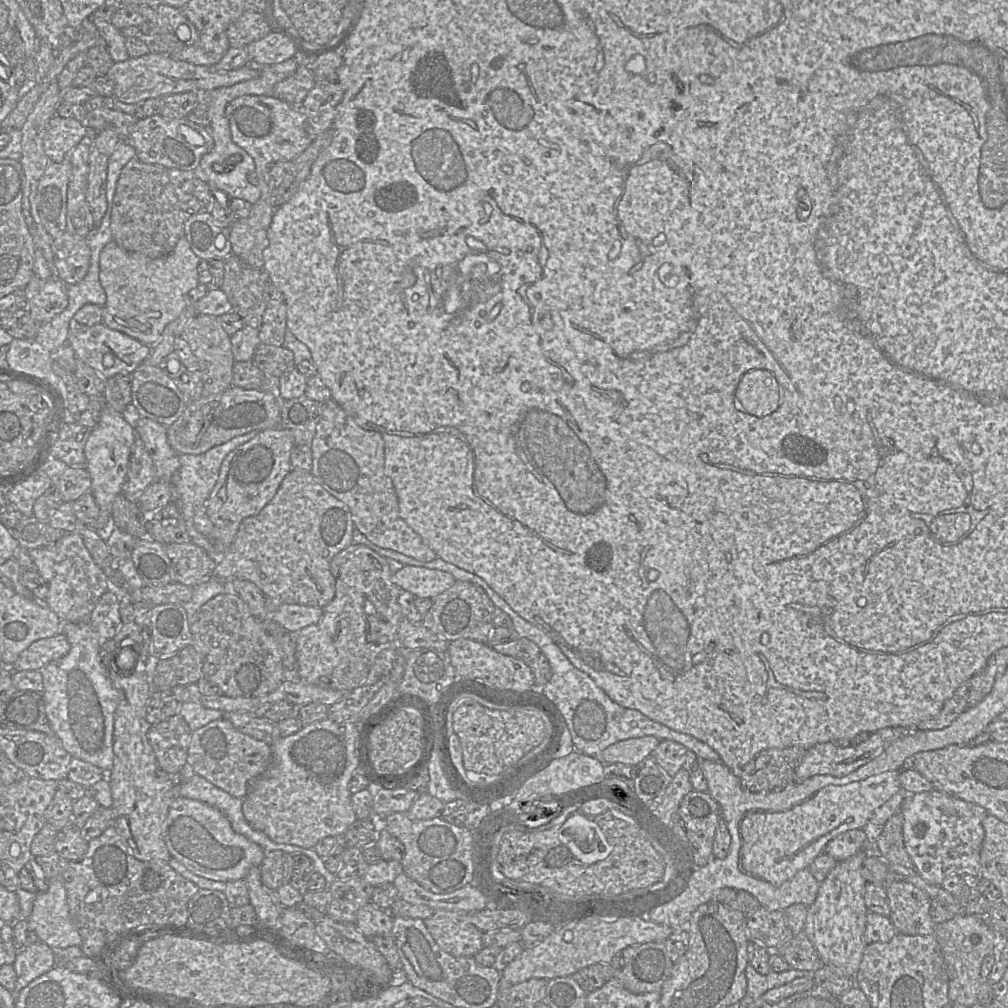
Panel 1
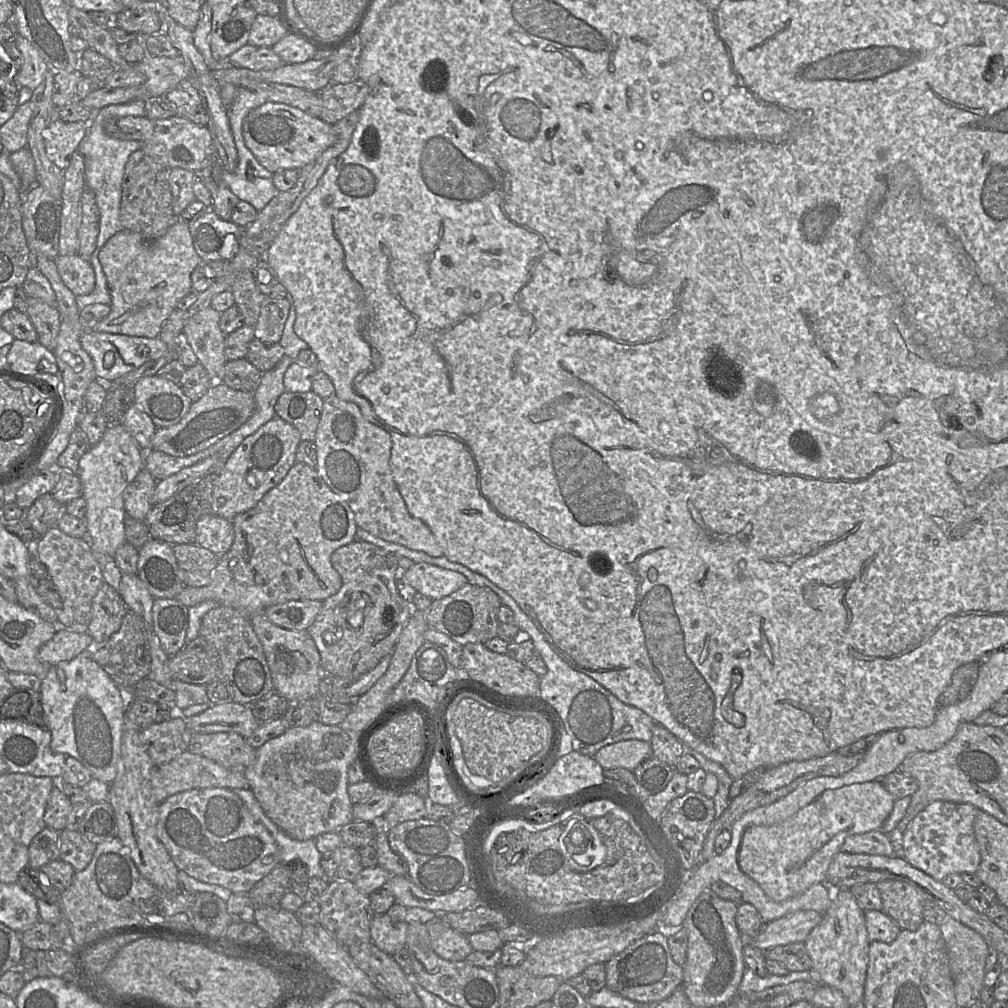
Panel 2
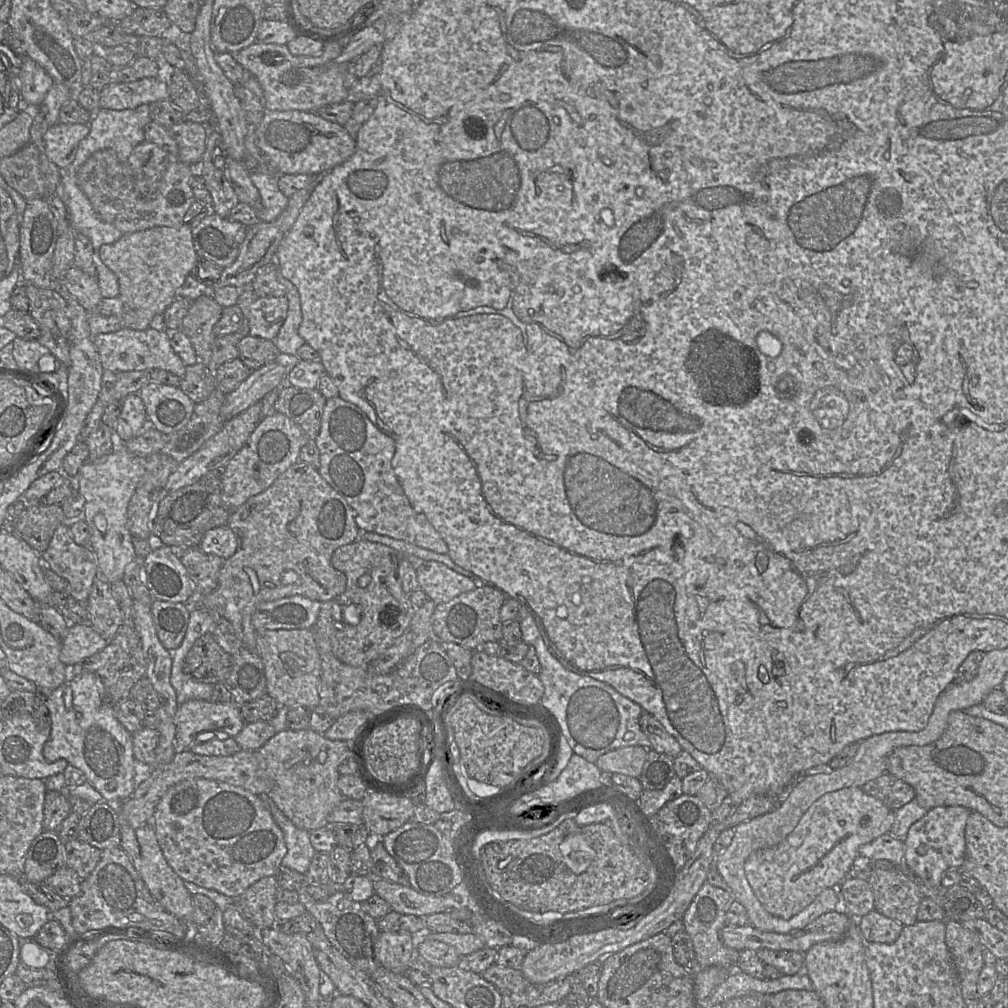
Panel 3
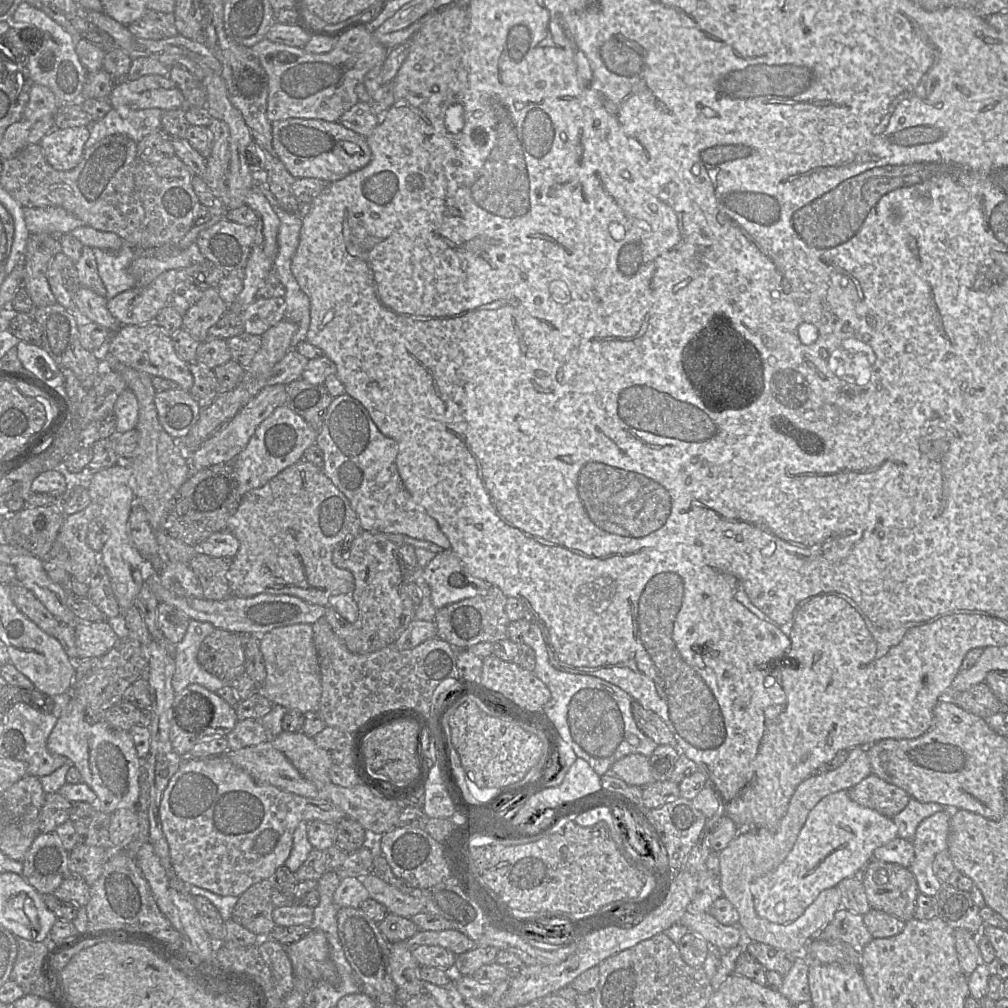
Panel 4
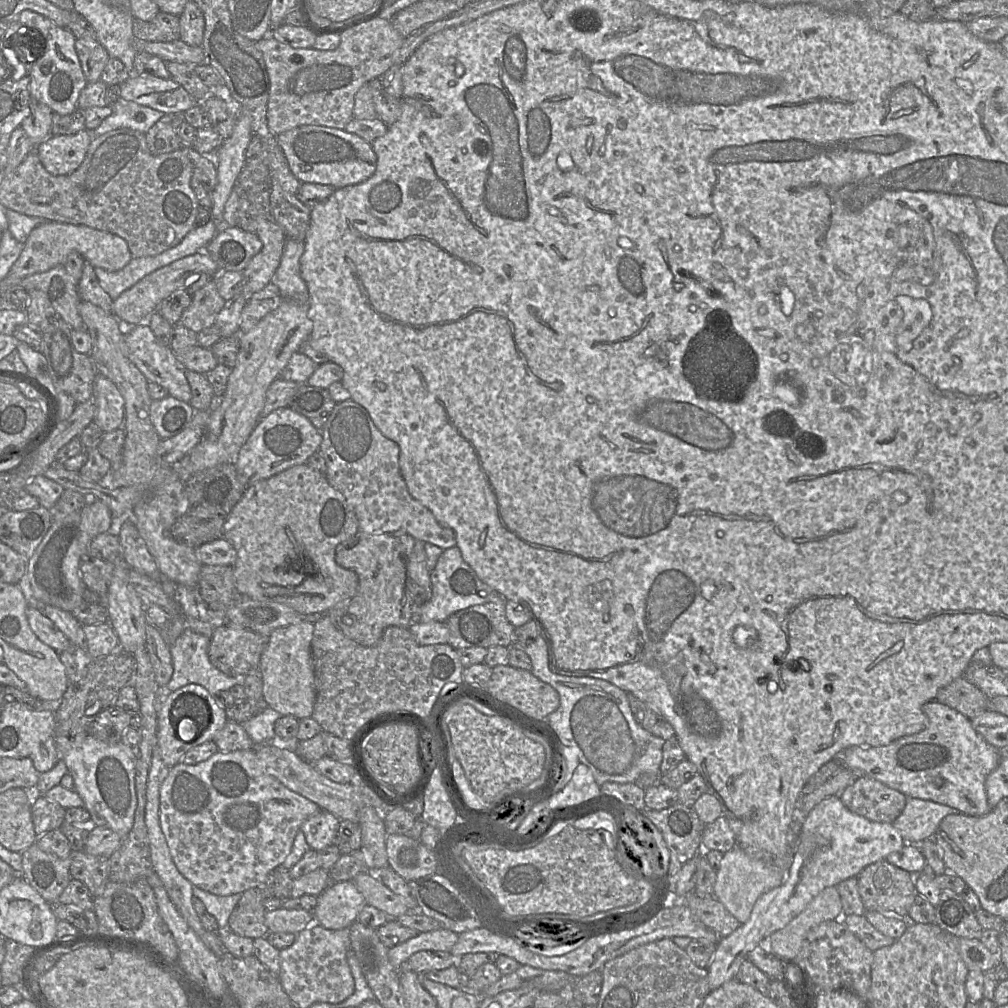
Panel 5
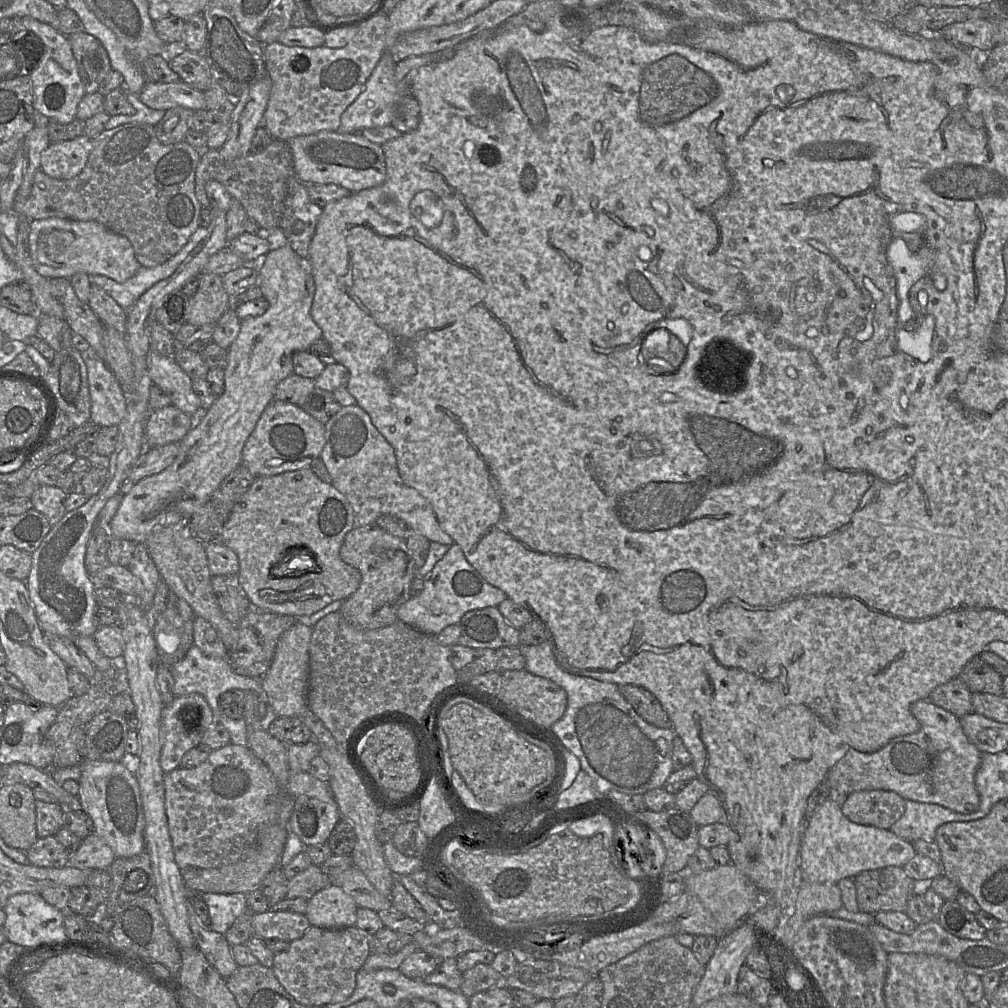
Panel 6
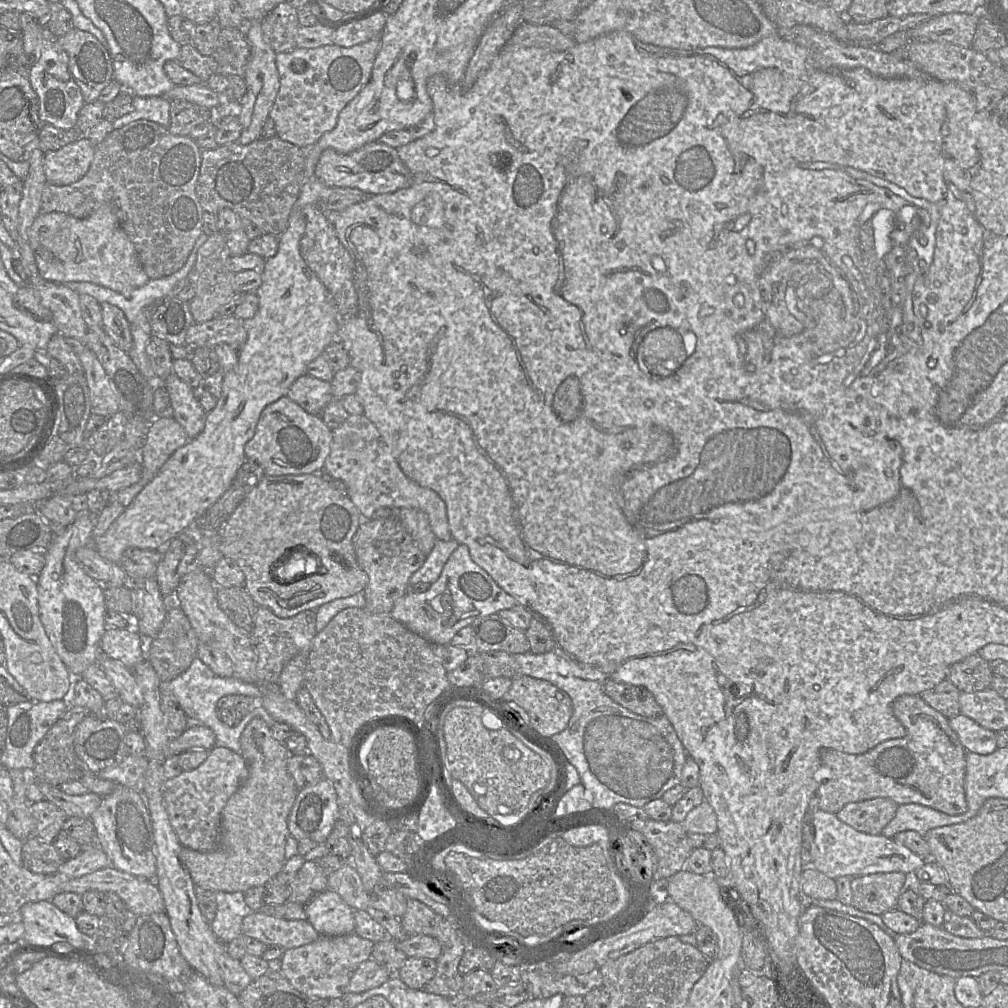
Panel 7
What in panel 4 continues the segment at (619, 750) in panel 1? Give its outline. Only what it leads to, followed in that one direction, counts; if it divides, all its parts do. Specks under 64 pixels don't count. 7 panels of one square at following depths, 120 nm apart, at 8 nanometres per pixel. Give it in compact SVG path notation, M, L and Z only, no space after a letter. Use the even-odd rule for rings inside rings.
M638 753L629 754L616 761L611 767L611 773L630 785L644 787L651 782L649 758Z

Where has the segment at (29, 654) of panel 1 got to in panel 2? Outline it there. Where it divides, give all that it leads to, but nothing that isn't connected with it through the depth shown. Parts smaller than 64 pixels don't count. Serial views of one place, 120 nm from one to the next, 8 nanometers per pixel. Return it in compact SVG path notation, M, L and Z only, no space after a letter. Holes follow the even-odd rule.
M59 627L54 637L40 647L37 657L40 661L54 666L70 661L94 646L88 633L76 633Z

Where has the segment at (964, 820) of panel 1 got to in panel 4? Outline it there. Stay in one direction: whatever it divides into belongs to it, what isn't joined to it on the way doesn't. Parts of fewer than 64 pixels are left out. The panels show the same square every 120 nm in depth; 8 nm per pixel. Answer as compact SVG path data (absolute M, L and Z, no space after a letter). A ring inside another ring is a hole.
M945 809L924 819L911 840L914 858L909 869L916 879L919 893L929 897L935 897L943 886L933 871L933 861L938 853L947 851L951 811Z

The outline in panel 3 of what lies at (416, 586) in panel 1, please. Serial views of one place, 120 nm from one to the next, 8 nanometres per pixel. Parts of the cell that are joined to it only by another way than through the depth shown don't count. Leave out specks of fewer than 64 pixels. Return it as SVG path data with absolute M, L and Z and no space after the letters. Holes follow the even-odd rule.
M425 561L416 569L416 574L419 589L436 605L449 602L477 586L474 580L437 561Z

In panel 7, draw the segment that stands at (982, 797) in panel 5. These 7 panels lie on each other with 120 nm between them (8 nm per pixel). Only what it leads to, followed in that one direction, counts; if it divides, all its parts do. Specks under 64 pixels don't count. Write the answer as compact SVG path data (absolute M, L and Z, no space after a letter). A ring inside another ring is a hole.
M902 695L896 698L892 710L906 729L904 737L881 742L863 754L821 749L814 808L836 814L848 803L884 797L898 805L916 803L951 816L964 814L968 806L964 788L966 750L950 727L949 719L929 706L919 695Z

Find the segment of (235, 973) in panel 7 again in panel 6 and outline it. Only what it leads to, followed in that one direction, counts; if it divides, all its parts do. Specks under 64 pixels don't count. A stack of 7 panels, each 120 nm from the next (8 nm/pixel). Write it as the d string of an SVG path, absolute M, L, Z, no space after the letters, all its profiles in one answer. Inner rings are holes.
M191 893L187 899L189 926L196 939L197 947L202 951L208 962L225 979L229 978L237 969L231 946L224 934L206 930L199 920L191 902Z

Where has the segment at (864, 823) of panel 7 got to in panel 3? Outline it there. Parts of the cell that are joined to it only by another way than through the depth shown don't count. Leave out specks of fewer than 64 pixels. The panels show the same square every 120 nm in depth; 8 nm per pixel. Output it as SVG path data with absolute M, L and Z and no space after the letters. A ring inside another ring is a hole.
M888 772L867 782L861 789L866 794L879 799L892 811L909 803L916 795L912 786Z

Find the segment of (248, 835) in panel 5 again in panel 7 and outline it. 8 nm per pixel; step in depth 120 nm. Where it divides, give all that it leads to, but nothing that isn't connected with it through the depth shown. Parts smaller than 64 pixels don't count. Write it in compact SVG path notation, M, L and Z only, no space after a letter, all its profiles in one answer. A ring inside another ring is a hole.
M215 746L197 768L183 771L163 783L163 804L170 825L183 847L209 852L218 846L222 810L247 777L248 767L240 753Z

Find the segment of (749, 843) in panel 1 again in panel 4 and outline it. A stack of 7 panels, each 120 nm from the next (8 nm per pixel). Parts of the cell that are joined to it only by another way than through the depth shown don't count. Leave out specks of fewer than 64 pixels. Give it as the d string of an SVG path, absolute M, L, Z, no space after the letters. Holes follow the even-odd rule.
M848 790L829 794L809 812L797 840L785 860L776 869L751 883L750 890L757 915L780 925L794 922L822 891L836 887L840 881L846 878L860 876L868 862L873 859L874 850L896 837L897 826L891 818L857 804L850 799Z

